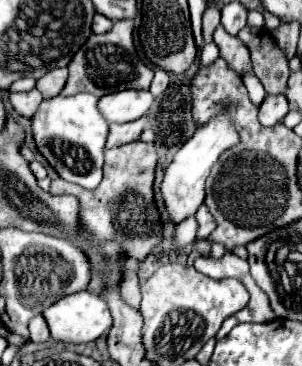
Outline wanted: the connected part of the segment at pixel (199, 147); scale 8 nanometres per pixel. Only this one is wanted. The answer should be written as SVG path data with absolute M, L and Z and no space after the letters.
M216 117L216 121L210 121L208 125L198 127L196 133L178 149L172 163L166 167L164 179L160 185L164 209L174 225L182 223L186 217L192 217L198 211L198 207L204 203L204 181L212 165L216 163L216 157L220 157L224 149L230 149L232 145L236 145L236 141L238 137L236 137L236 129L232 121L228 121L228 117Z

